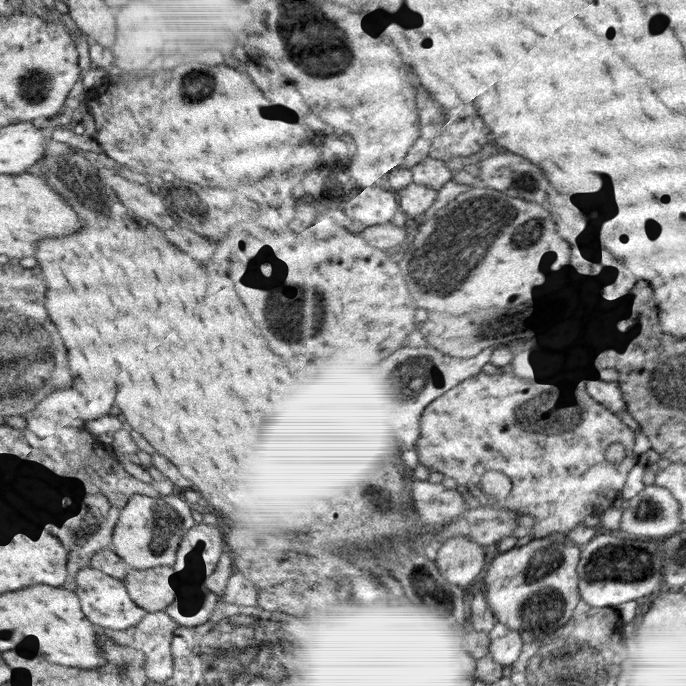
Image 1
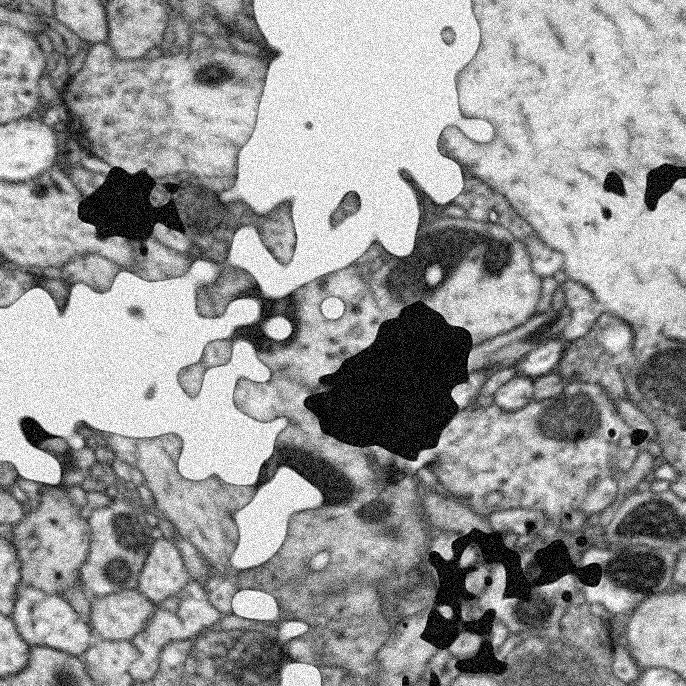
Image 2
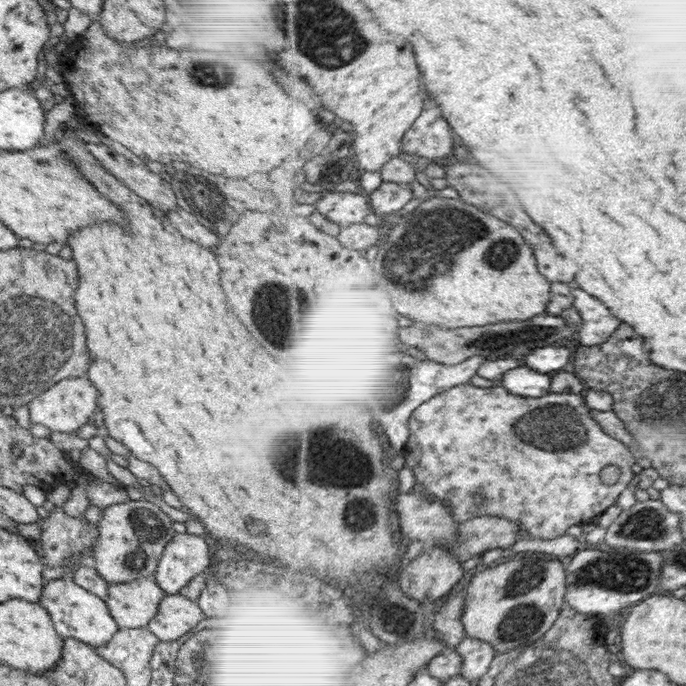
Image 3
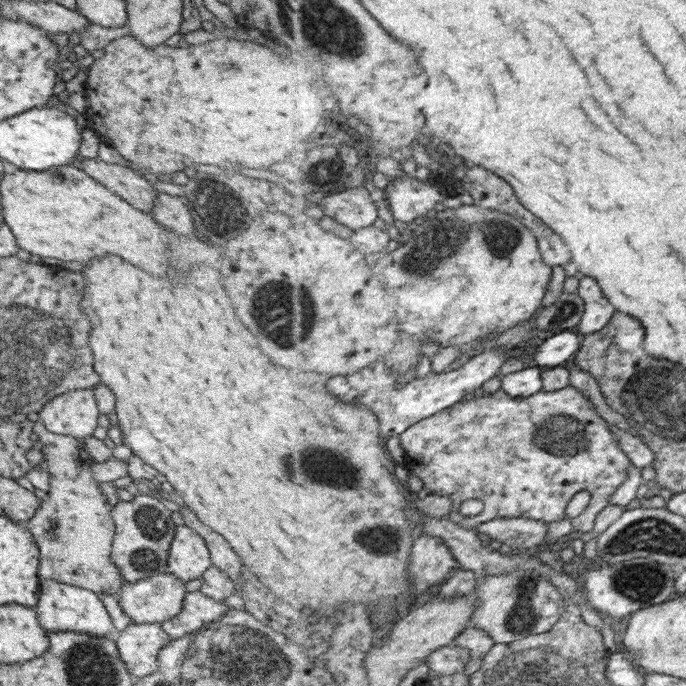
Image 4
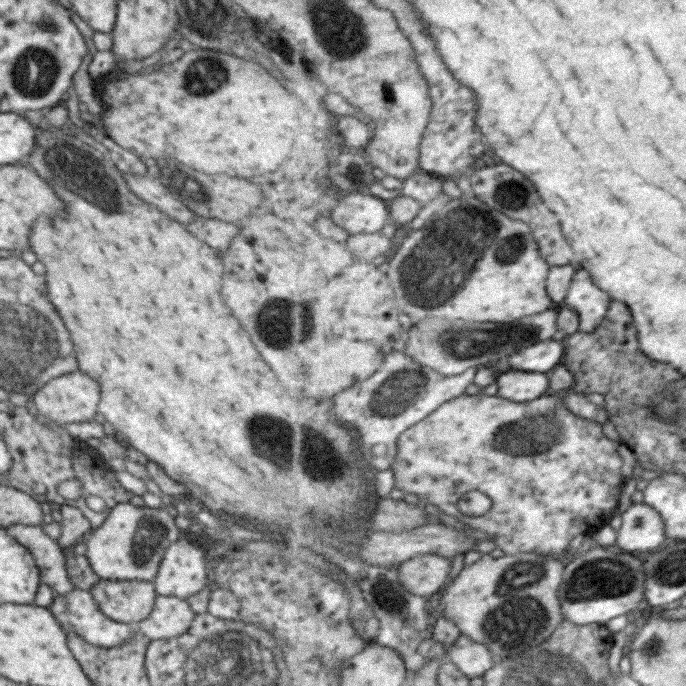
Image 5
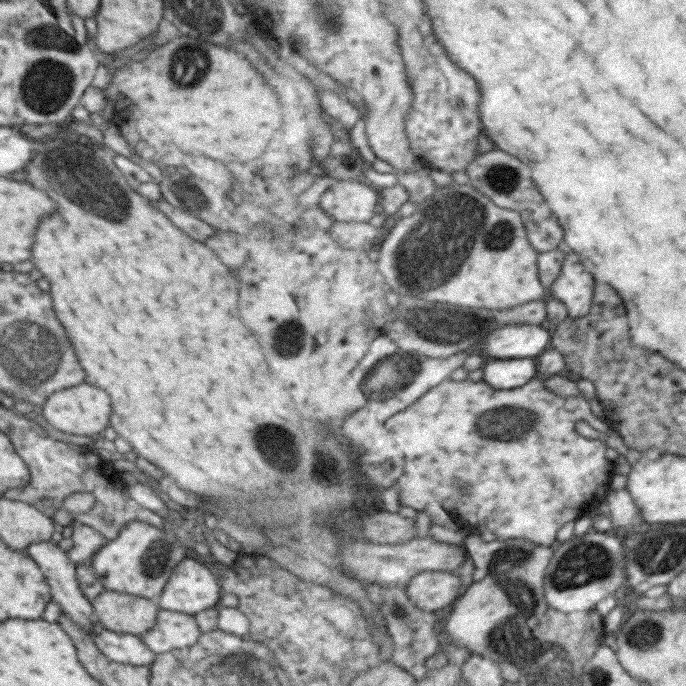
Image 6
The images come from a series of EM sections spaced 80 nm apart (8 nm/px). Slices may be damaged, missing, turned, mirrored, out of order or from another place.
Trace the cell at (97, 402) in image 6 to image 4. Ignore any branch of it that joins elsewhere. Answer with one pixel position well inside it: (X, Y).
(74, 414)

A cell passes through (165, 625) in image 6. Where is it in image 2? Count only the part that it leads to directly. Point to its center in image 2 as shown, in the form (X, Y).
(165, 630)

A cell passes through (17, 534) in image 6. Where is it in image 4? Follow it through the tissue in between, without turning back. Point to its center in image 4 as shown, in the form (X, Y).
(20, 505)

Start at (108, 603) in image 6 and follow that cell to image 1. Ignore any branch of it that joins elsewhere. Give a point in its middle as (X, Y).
(152, 590)

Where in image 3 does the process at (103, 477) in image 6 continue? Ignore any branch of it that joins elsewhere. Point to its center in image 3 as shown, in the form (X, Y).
(18, 460)

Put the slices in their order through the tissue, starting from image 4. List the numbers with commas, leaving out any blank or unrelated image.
4, 2, 3, 1, 5, 6

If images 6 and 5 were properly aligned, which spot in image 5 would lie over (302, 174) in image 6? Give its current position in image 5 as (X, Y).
(313, 189)

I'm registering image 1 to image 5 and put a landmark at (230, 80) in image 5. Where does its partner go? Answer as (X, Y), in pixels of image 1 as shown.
(213, 93)

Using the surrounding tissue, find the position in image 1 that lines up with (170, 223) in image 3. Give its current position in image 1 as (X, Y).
(158, 237)

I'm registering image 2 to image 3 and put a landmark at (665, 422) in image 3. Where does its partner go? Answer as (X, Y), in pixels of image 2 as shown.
(671, 400)

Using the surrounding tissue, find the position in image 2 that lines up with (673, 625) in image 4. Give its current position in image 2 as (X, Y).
(675, 616)

